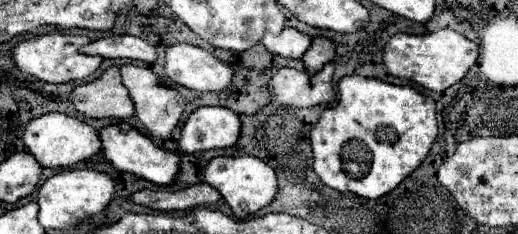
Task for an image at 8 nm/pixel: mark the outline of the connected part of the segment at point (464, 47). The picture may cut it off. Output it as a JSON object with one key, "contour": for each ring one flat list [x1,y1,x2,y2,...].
{"contour":[[448,28,422,36,394,34,384,46,384,66,388,74,402,80,412,80,434,92,444,92,452,84,460,82,468,72,468,68,474,66,476,58,478,58,478,44,468,40,460,32]]}

